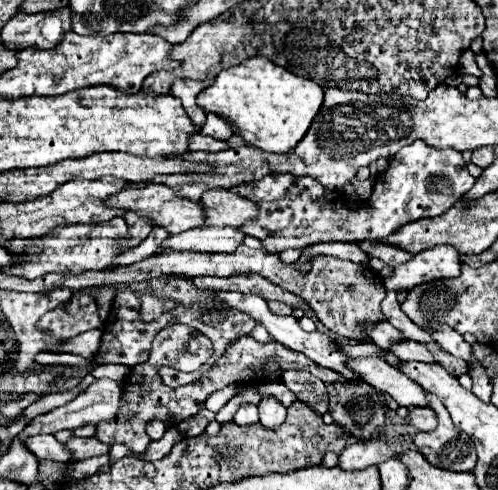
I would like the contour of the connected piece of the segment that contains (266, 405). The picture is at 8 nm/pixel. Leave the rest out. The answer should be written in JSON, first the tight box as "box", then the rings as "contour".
{"box":[259,398,287,428],"contour":[[[263,398],[259,404],[259,416],[265,428],[277,428],[279,424],[283,424],[285,412],[287,408],[281,402],[277,402],[275,398]]]}

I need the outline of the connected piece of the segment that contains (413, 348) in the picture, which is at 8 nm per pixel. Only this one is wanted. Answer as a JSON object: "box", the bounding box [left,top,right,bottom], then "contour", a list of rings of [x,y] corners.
{"box":[391,340,435,364],"contour":[[[403,340],[401,344],[393,344],[391,352],[399,360],[417,360],[417,362],[425,362],[425,364],[433,364],[435,362],[433,354],[423,344],[413,342],[413,340]]]}

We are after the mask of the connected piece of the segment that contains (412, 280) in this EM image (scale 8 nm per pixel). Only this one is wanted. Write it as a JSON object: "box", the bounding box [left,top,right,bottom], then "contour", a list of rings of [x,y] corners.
{"box":[383,244,461,290],"contour":[[[439,244],[415,254],[409,262],[395,268],[391,278],[383,280],[389,290],[411,290],[417,284],[437,278],[457,278],[461,274],[459,252],[449,244]]]}

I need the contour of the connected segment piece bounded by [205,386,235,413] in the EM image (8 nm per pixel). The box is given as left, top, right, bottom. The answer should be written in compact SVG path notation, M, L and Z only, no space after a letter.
M233 386L223 388L223 390L217 390L217 392L212 393L207 400L205 400L205 408L217 413L229 400L231 400L233 394L235 394L235 388L233 388Z

